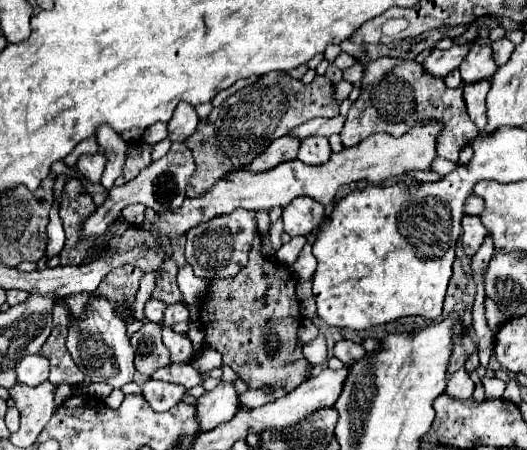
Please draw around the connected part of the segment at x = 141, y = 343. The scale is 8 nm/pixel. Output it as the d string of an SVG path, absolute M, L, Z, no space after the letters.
M145 321L143 327L133 333L131 345L135 349L135 367L141 375L151 375L151 371L169 365L169 351L161 343L161 325Z

